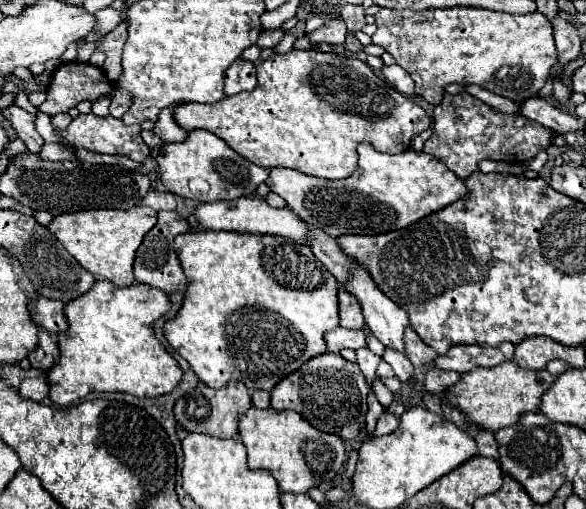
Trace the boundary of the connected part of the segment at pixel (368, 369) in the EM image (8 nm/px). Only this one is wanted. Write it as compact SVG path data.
M368 348L356 350L356 358L358 358L358 366L360 366L362 374L366 376L366 382L372 384L372 380L376 378L376 366L380 364L382 358L378 358L376 354L372 354Z

